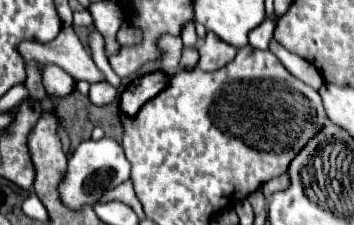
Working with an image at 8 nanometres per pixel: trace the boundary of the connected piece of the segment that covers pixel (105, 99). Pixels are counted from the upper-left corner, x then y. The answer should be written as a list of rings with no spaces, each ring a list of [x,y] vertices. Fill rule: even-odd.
[[[102,81],[102,83],[94,83],[90,87],[90,101],[94,105],[106,105],[106,103],[112,103],[116,97],[116,89],[108,83],[108,81]]]

